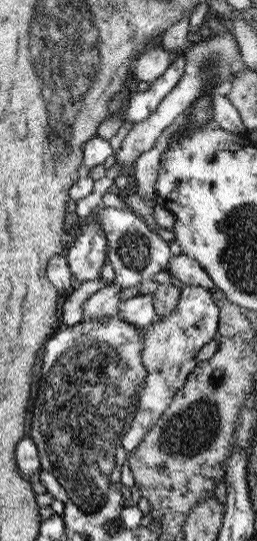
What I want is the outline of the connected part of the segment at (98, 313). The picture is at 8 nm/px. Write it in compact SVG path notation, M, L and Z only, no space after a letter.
M113 281L110 285L96 291L82 306L82 322L89 319L109 318L118 315L118 307L121 303L121 285Z

